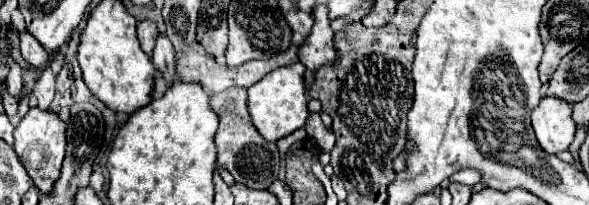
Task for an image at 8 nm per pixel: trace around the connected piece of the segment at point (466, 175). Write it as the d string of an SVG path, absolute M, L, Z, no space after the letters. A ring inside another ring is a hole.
M460 170L456 174L452 174L450 178L444 180L440 187L442 189L447 188L450 182L460 182L460 184L468 184L468 186L474 186L476 182L480 182L480 174L476 174L474 170Z

